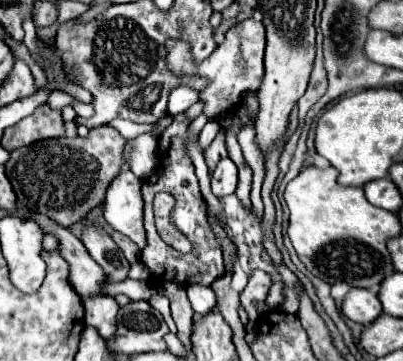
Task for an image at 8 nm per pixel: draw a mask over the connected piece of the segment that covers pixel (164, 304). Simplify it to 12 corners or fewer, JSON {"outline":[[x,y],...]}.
{"outline":[[155,294],[149,300],[155,310],[163,314],[171,332],[177,332],[169,310],[169,298]]}

